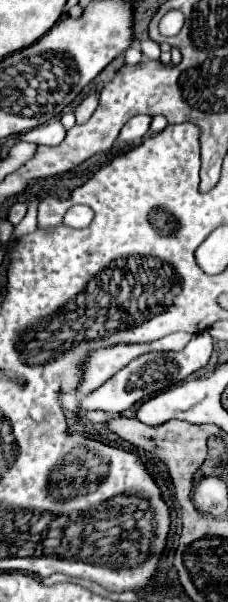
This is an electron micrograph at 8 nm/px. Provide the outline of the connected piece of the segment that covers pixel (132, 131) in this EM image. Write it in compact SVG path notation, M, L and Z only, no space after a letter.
M135 116L135 118L131 118L123 126L123 130L119 134L119 140L121 142L139 142L149 132L149 124L151 124L149 116Z

